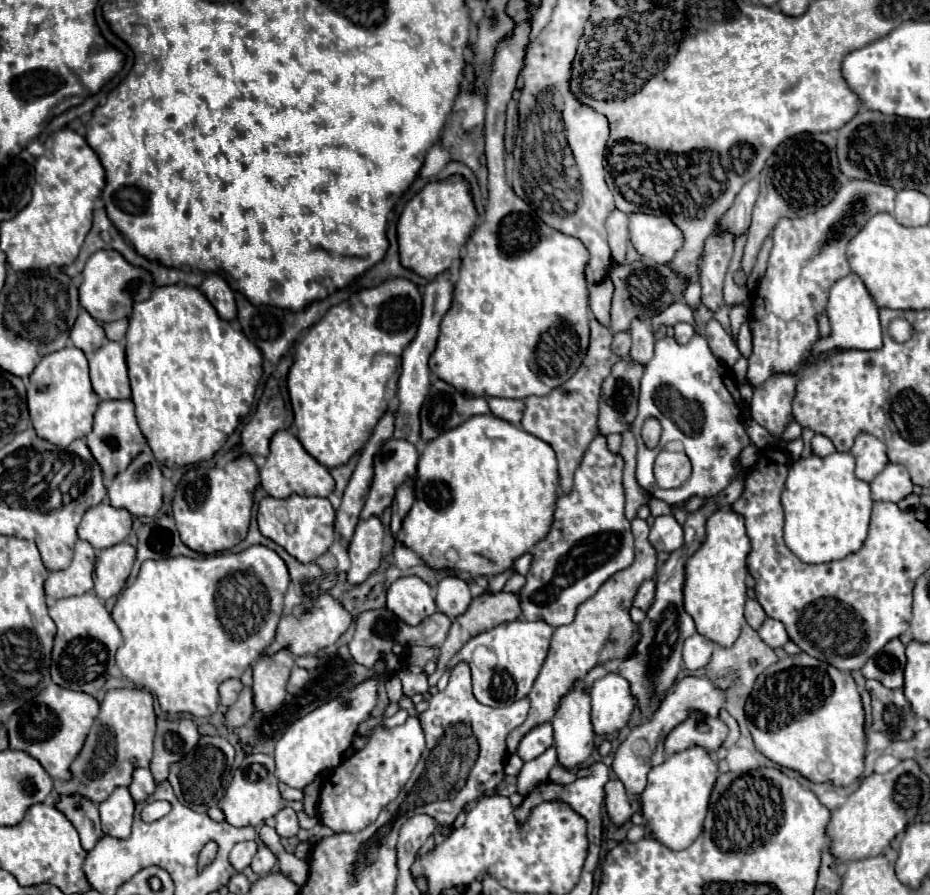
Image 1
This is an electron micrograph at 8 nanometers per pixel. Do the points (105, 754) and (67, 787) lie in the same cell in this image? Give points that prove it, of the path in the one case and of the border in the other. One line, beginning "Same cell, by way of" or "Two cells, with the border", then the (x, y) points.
Same cell, by way of (89, 772)

